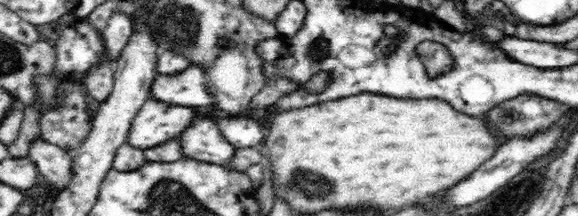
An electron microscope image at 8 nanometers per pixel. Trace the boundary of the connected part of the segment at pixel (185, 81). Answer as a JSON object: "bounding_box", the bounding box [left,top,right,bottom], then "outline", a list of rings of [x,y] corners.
{"bounding_box":[150,66,214,108],"outline":[[[192,66],[176,76],[156,75],[150,96],[168,106],[202,108],[214,103],[208,93],[204,72]]]}

